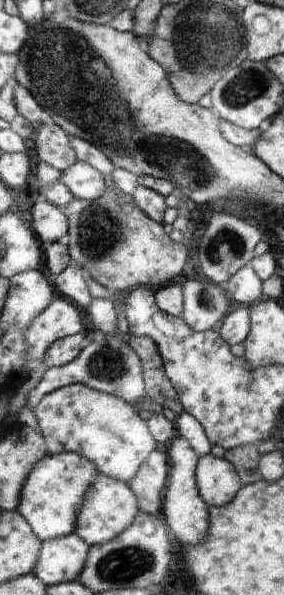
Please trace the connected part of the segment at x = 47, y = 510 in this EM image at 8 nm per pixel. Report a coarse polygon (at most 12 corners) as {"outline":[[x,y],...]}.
{"outline":[[78,452],[49,454],[17,510],[44,540],[77,531],[100,473]]}

